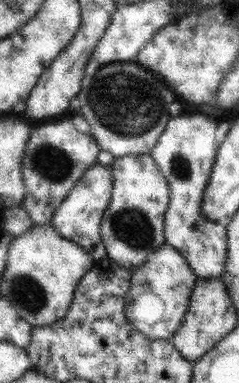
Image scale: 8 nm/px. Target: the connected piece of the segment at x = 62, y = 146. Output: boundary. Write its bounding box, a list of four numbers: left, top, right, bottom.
[21,121,99,224]

